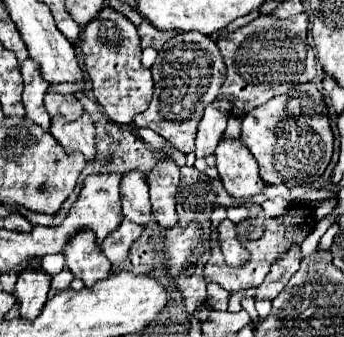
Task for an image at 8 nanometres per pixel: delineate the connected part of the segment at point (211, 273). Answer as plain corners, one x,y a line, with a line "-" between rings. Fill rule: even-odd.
293,207
291,213
285,213
281,217
273,217
273,219
249,219
245,223
239,223
237,225
237,233
241,233
241,243
249,249
251,257
245,265
237,267
237,269
231,269
225,265
225,259
221,255
221,249
219,249
219,241
217,241
217,233
213,233
213,249
211,249
211,259
207,261
205,269
203,269
203,275
207,281
215,281
219,283
223,289
227,291
241,291
241,289
251,289
251,287
259,287
265,279
265,275
269,273
269,267
271,263
277,259
277,255
285,249
289,249
291,243
301,243
315,227
315,217
313,217
313,211
307,209
307,207
-
249,225
259,225
263,227
263,235
259,239
249,239

